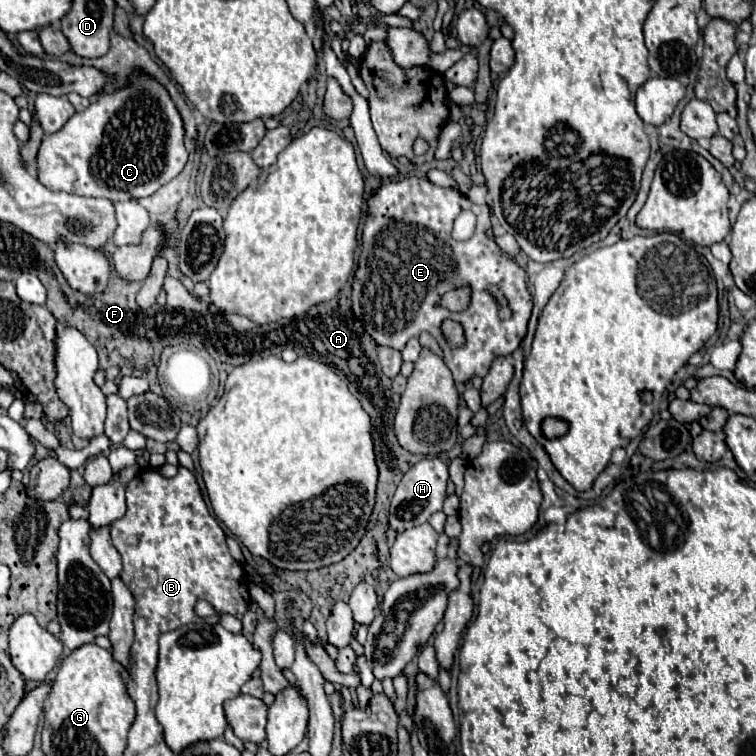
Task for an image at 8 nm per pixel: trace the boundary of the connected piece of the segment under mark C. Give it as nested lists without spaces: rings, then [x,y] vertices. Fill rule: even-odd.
[[[135,70],[129,76],[125,88],[111,94],[99,94],[99,98],[91,102],[83,112],[75,112],[59,132],[43,138],[37,154],[39,182],[51,190],[77,196],[109,198],[113,202],[151,196],[183,170],[187,162],[183,136],[185,130],[181,114],[165,86],[143,70]]]

